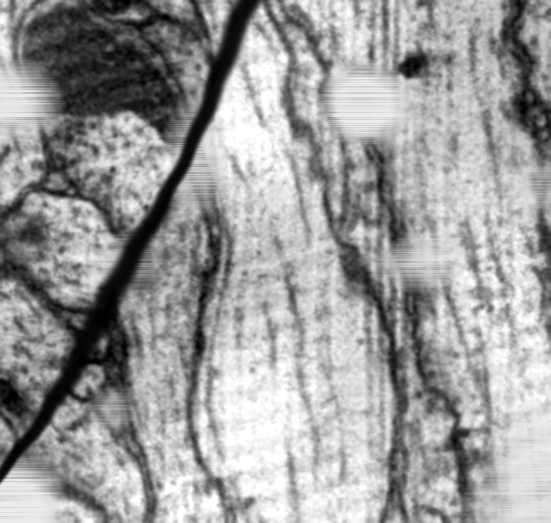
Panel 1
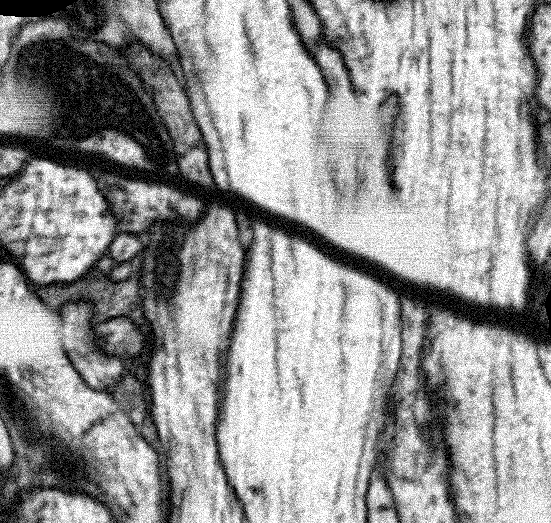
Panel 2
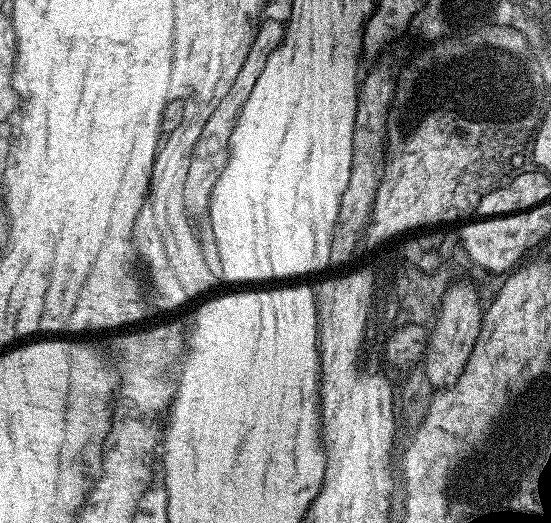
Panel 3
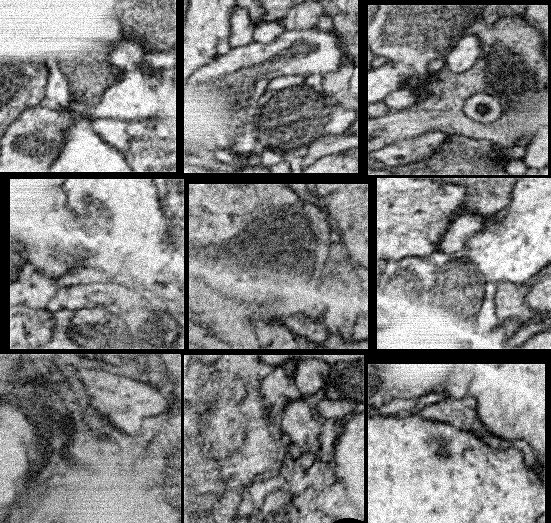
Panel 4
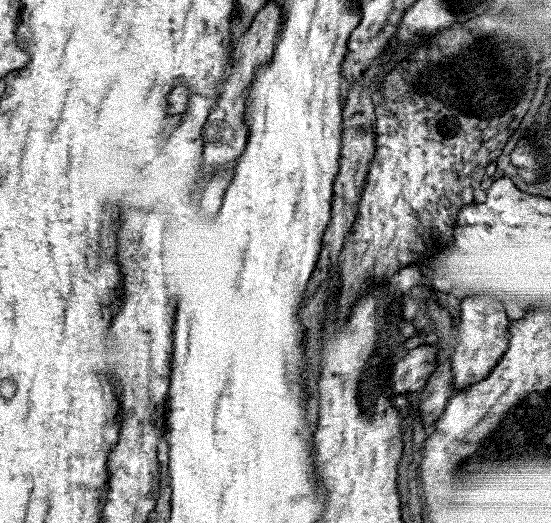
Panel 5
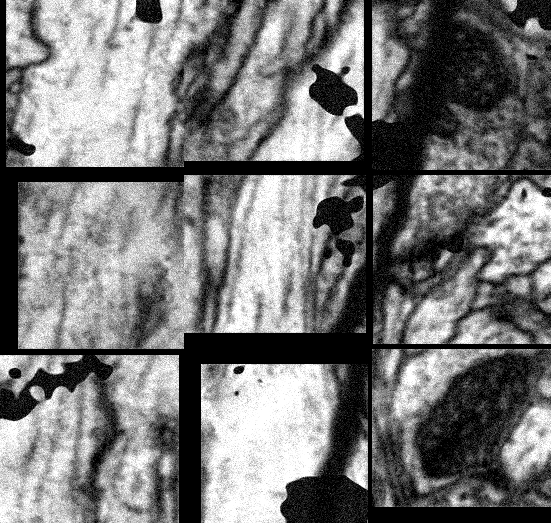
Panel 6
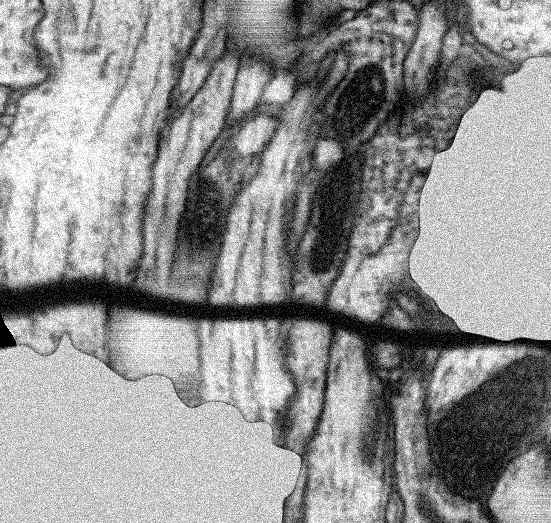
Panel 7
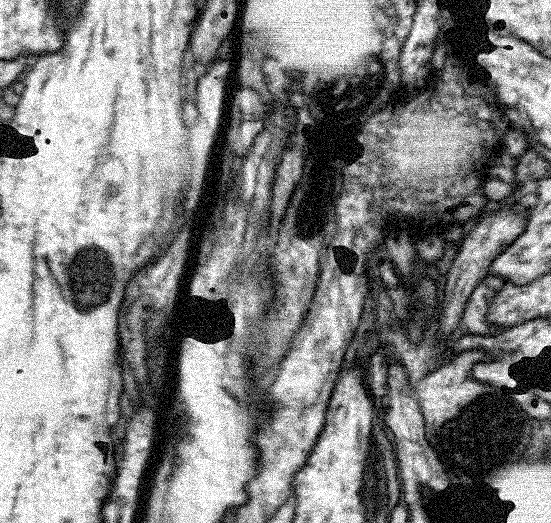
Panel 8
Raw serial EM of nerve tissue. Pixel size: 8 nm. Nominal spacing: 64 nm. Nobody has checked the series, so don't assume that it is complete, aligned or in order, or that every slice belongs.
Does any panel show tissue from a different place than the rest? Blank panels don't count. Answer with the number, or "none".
4

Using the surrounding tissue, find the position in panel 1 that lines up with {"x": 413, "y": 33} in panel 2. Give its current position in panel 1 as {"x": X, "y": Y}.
{"x": 383, "y": 10}

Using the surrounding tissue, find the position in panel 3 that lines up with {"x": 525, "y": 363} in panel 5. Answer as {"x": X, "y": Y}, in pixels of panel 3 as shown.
{"x": 495, "y": 355}

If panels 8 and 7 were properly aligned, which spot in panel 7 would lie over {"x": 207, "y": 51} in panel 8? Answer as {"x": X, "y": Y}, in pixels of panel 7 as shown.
{"x": 198, "y": 79}

